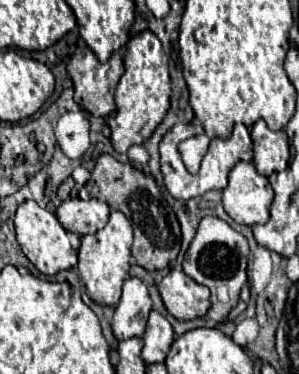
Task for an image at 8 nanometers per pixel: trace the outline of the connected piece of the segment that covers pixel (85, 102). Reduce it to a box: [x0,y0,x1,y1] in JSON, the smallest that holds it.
[68,41,124,117]

